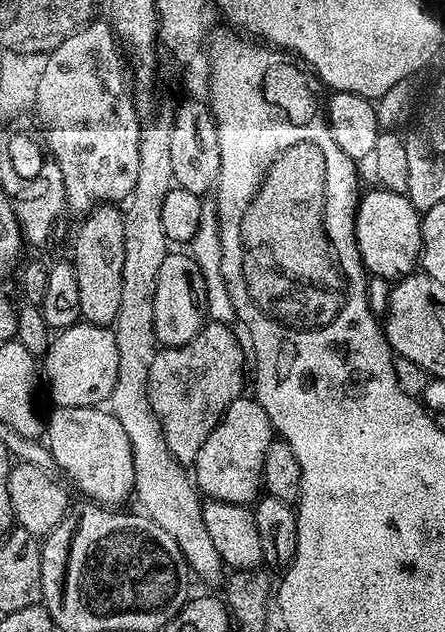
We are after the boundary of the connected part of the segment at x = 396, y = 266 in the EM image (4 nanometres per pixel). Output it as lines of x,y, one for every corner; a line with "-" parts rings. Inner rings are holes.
373,187
370,193
360,194
353,215
353,235
366,274
396,283
418,268
421,260
421,218
422,214
405,193

